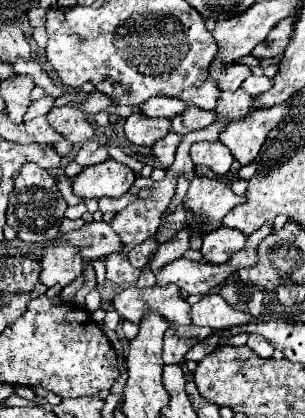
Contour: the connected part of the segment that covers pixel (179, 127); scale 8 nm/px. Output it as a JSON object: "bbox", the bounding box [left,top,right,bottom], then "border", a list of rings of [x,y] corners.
{"bbox":[172,107,216,133],"border":[[[188,107],[180,115],[172,117],[172,131],[174,133],[190,133],[196,129],[204,129],[216,121],[216,111],[204,111],[200,107]]]}

